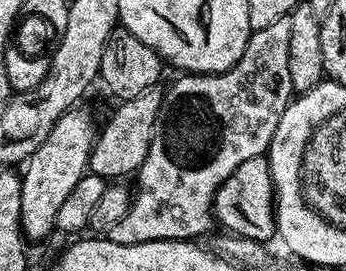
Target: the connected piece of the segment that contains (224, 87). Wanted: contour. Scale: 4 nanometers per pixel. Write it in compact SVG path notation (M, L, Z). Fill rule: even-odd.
M289 16L277 18L277 22L272 22L270 26L265 26L265 30L257 30L251 33L241 58L229 70L214 74L183 74L178 77L180 80L173 81L169 86L166 85L163 101L153 126L147 160L137 173L139 189L134 189L128 212L119 222L108 229L105 233L106 239L113 242L121 242L122 244L136 244L137 242L153 242L156 244L158 240L190 240L195 242L203 238L199 236L205 235L206 232L212 231L211 233L214 233L216 231L217 221L213 209L217 190L225 182L225 178L229 178L229 174L233 174L233 170L237 170L237 166L241 166L241 162L249 162L249 158L257 158L266 153L267 147L271 145L273 134L277 130L277 122L281 118L281 114L285 114L288 104L293 99L293 89L289 82L289 37Z

